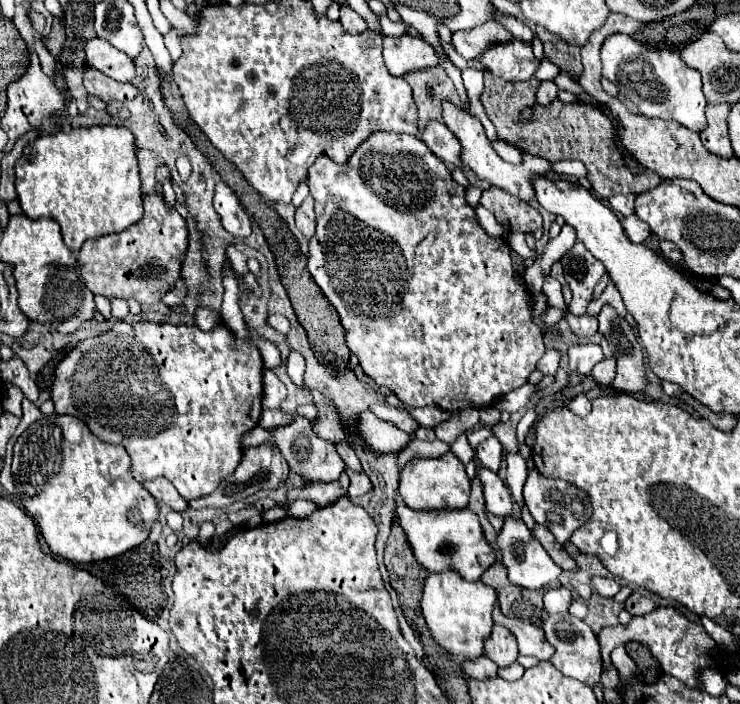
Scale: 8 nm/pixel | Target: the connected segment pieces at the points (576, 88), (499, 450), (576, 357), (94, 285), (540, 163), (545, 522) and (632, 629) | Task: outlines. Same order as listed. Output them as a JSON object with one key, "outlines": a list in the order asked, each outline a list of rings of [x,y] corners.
{"outlines":[[[[559,74],[559,76],[557,76],[557,88],[559,88],[559,90],[573,92],[573,94],[583,92],[583,88],[581,88],[577,82],[573,82],[573,80],[571,80],[567,74]]],[[[495,436],[487,438],[485,442],[479,444],[477,458],[481,460],[481,464],[485,464],[493,472],[497,472],[499,466],[501,466],[501,460],[503,460],[503,446],[501,446],[501,442]]],[[[571,346],[567,350],[569,354],[569,364],[571,364],[571,370],[581,374],[581,376],[589,376],[593,366],[597,362],[603,360],[603,350],[599,346]]],[[[143,194],[143,218],[119,234],[93,238],[79,250],[79,268],[93,294],[123,300],[137,300],[139,304],[157,304],[181,278],[181,264],[185,260],[189,228],[177,210],[167,210],[163,196]]],[[[443,102],[443,120],[445,120],[447,128],[459,138],[459,142],[463,146],[461,160],[463,160],[465,166],[469,166],[481,180],[487,180],[489,184],[507,190],[515,198],[519,198],[523,202],[531,202],[533,200],[533,188],[529,184],[529,176],[533,176],[533,174],[545,174],[547,170],[551,170],[551,162],[547,162],[545,158],[527,154],[527,152],[523,152],[523,160],[519,165],[509,164],[505,160],[501,160],[497,156],[497,152],[491,148],[491,142],[487,140],[481,122],[477,118],[473,118],[467,110],[457,108],[451,102]]],[[[531,470],[527,474],[527,482],[525,482],[525,488],[523,488],[523,498],[525,498],[525,504],[527,504],[533,520],[537,524],[549,528],[559,544],[565,544],[571,538],[571,534],[589,520],[589,516],[593,512],[585,492],[579,492],[579,488],[573,488],[573,484],[567,484],[565,480],[545,478],[537,470]]],[[[655,608],[653,612],[649,612],[649,616],[635,616],[627,626],[623,626],[623,624],[617,624],[613,628],[607,626],[597,634],[597,640],[599,640],[601,656],[603,656],[605,662],[609,658],[609,652],[615,646],[623,644],[623,640],[639,640],[639,642],[647,644],[651,648],[651,654],[661,664],[663,672],[679,678],[685,684],[689,684],[689,688],[697,688],[699,686],[699,682],[695,678],[699,668],[705,668],[705,666],[717,668],[717,664],[709,658],[709,654],[717,650],[715,640],[703,630],[703,626],[687,620],[675,608]]]]}

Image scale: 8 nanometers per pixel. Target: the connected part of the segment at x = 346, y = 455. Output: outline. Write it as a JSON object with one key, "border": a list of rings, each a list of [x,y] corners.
{"border":[[[337,444],[337,452],[339,452],[339,456],[343,458],[343,462],[345,462],[347,468],[351,468],[351,470],[355,470],[355,472],[361,472],[361,470],[363,470],[357,454],[355,454],[351,448],[345,448],[345,444]]]}

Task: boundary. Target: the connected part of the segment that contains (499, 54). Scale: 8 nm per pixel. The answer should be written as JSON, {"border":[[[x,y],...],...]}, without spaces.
{"border":[[[513,40],[513,44],[489,48],[489,52],[481,54],[481,62],[491,70],[493,76],[499,76],[509,82],[529,80],[539,68],[531,46],[519,40]]]}

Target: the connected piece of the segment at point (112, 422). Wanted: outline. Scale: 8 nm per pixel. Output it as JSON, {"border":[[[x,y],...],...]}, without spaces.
{"border":[[[153,322],[117,324],[119,334],[111,330],[87,338],[57,364],[51,390],[55,412],[83,420],[103,442],[121,444],[131,456],[131,476],[137,482],[163,476],[185,500],[209,496],[225,476],[235,472],[241,462],[241,436],[255,428],[261,416],[263,360],[257,346],[235,338],[223,326],[203,332],[195,326]]]}

